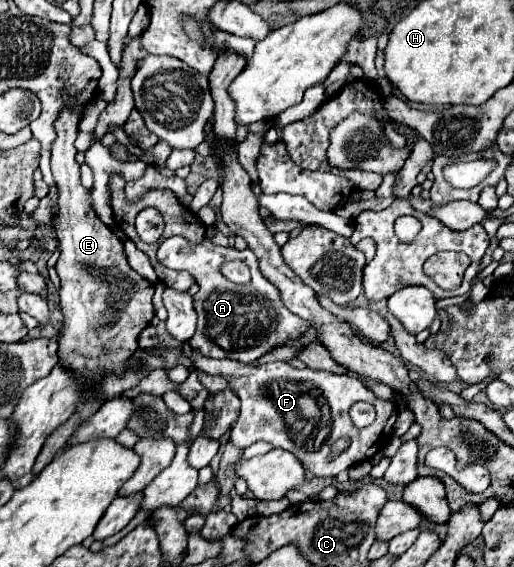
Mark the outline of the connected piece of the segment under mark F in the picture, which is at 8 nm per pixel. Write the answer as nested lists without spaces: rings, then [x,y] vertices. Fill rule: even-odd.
[[[188,342],[180,344],[182,354],[192,360],[194,368],[210,376],[224,376],[234,394],[242,400],[242,412],[234,424],[230,438],[238,448],[246,448],[258,440],[266,440],[276,448],[292,452],[306,470],[314,476],[338,476],[350,466],[370,460],[386,442],[392,438],[396,422],[396,406],[374,396],[358,378],[338,376],[330,372],[316,372],[312,368],[296,370],[288,362],[268,362],[268,364],[242,364],[230,358],[210,358],[192,350]],[[354,402],[370,402],[376,408],[376,420],[366,428],[356,428],[350,420],[350,408]],[[340,436],[350,436],[352,444],[338,458],[328,460],[332,444]]]

